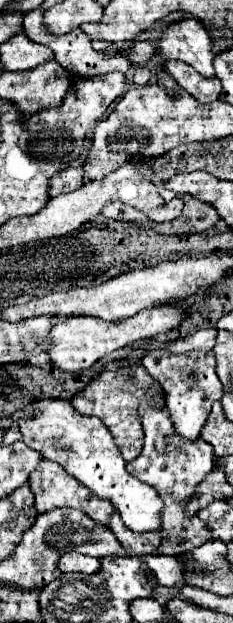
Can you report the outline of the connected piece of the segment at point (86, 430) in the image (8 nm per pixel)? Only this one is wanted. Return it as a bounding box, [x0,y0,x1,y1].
[20,396,164,538]

